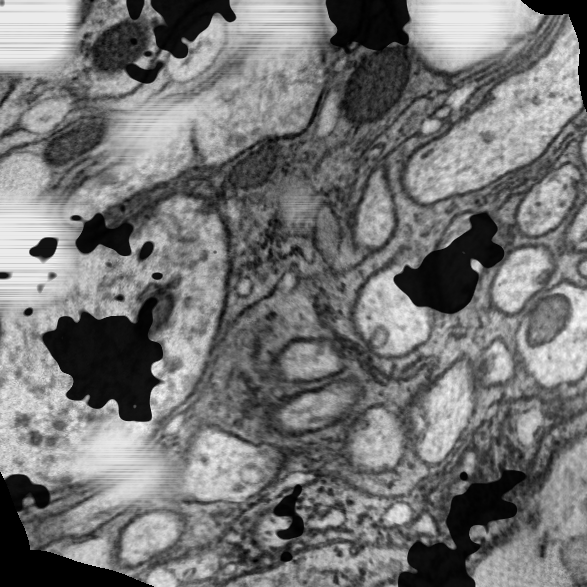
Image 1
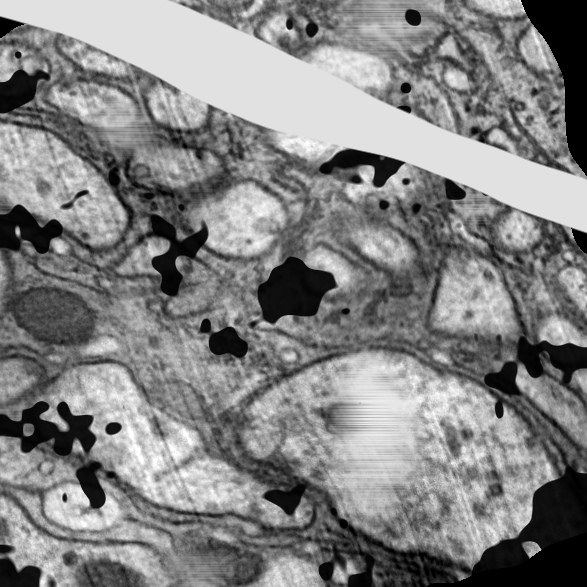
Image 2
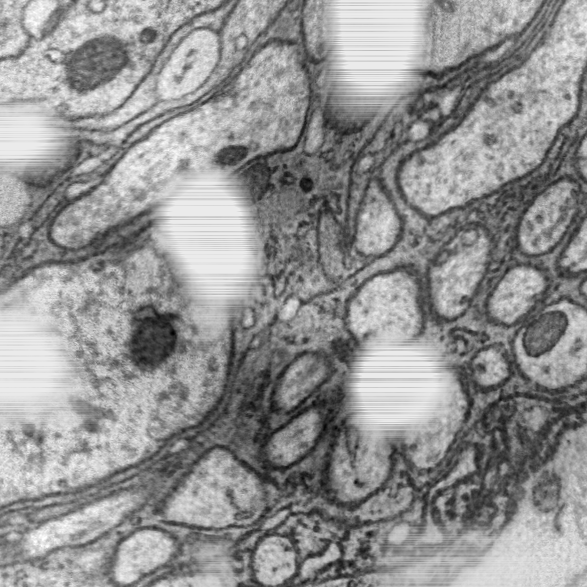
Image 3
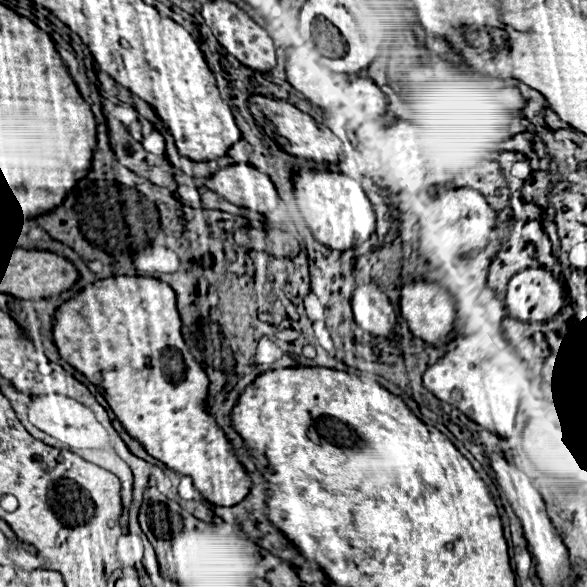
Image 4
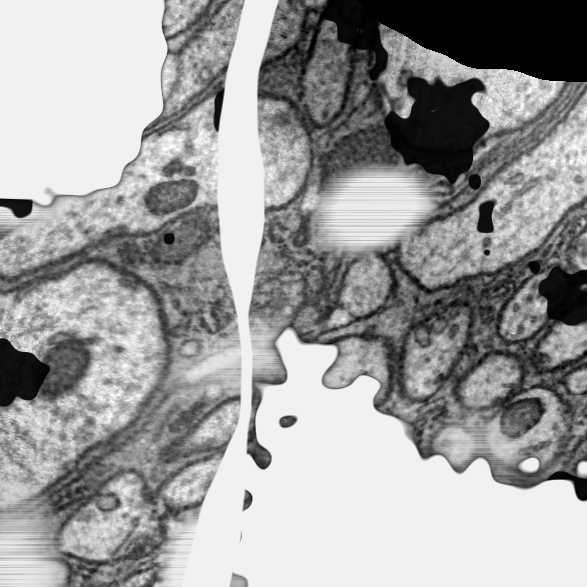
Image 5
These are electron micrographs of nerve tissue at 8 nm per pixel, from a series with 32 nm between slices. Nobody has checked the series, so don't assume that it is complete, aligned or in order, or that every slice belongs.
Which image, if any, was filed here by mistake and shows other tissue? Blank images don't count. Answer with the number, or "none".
none

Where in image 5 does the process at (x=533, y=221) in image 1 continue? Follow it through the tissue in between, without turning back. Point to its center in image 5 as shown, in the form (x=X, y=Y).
(x=532, y=305)

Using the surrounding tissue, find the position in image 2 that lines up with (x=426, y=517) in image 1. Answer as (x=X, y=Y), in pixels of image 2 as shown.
(x=442, y=51)

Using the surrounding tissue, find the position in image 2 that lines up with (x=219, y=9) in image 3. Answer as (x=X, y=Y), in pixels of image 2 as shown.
(x=21, y=505)

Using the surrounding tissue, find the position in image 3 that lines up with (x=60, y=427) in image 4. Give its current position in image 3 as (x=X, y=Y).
(x=182, y=61)

